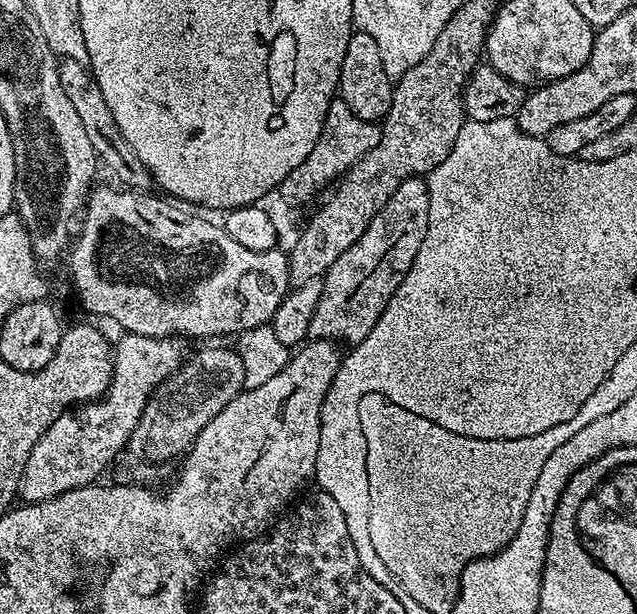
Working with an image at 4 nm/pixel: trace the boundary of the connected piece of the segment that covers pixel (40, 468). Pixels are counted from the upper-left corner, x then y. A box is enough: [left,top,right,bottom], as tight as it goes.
[19,333,187,502]

